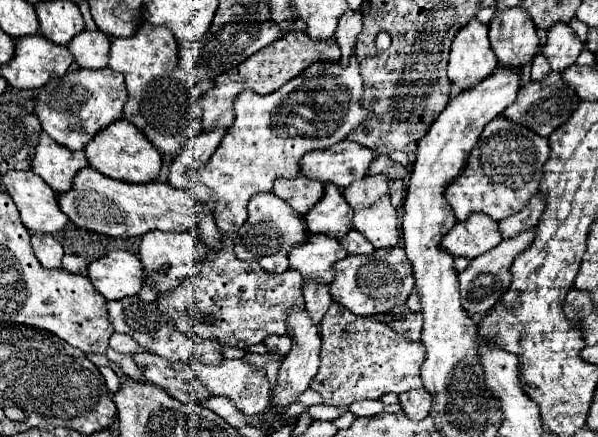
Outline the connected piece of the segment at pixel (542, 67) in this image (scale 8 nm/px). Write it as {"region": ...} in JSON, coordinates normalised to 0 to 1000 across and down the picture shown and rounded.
{"region":[[[905,126],[895,135],[895,144],[891,144],[891,153],[888,153],[888,185],[898,185],[898,190],[905,190],[915,172],[918,172],[918,162],[921,162],[921,153],[918,153],[918,144],[915,144],[915,135],[908,135]]]}

